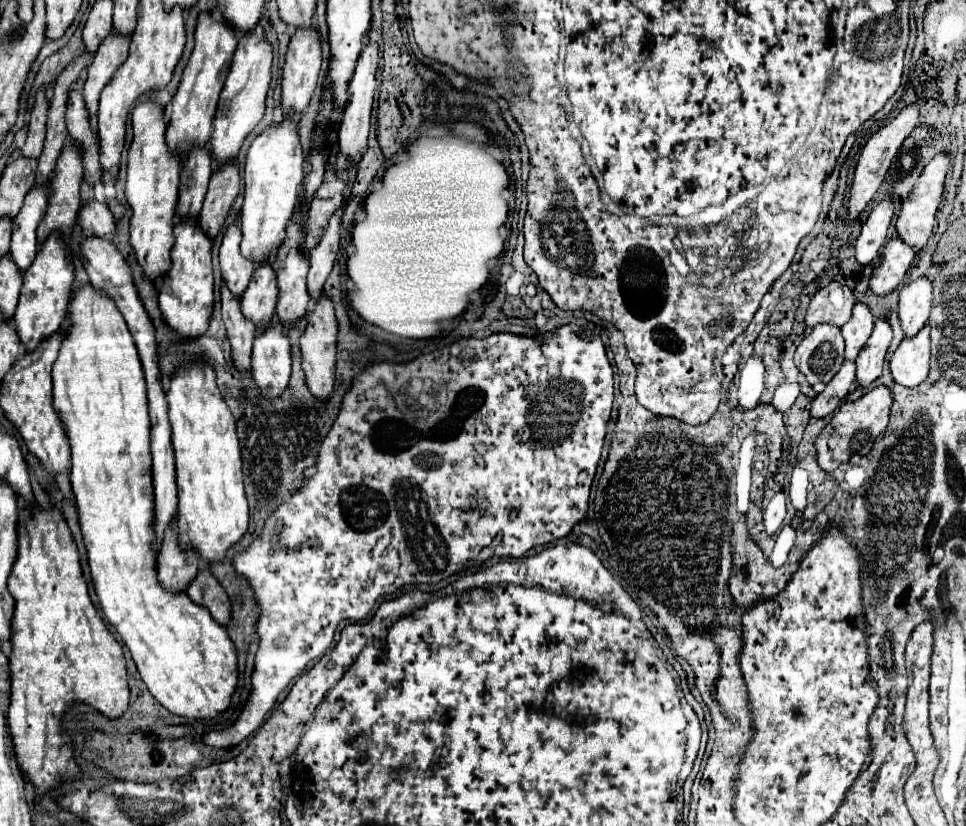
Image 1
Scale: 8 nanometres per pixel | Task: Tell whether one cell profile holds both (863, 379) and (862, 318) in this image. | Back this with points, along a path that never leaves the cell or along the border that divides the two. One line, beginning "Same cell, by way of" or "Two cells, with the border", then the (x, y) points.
Two cells, with the border (855, 361), (861, 348), (865, 346), (869, 336), (872, 334), (875, 320)

